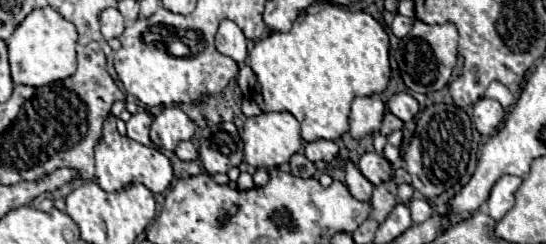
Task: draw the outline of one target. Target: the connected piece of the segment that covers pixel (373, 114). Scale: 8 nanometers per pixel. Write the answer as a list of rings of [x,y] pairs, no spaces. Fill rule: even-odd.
[[[379,96],[355,98],[349,114],[349,134],[355,140],[361,140],[365,136],[371,136],[373,132],[379,132],[383,112],[385,112],[385,104]]]

